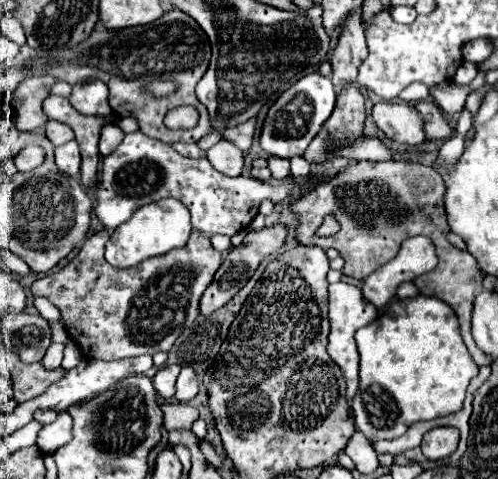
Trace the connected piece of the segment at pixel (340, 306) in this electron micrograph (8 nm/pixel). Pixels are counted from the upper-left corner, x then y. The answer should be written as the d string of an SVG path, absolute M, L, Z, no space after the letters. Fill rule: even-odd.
M338 281L334 285L330 285L330 301L328 301L328 317L330 317L330 333L328 333L328 355L332 357L332 361L342 369L342 375L346 379L348 391L346 391L346 399L352 405L352 399L358 391L358 349L356 349L356 341L354 341L354 333L372 323L378 317L378 309L364 301L360 287Z

